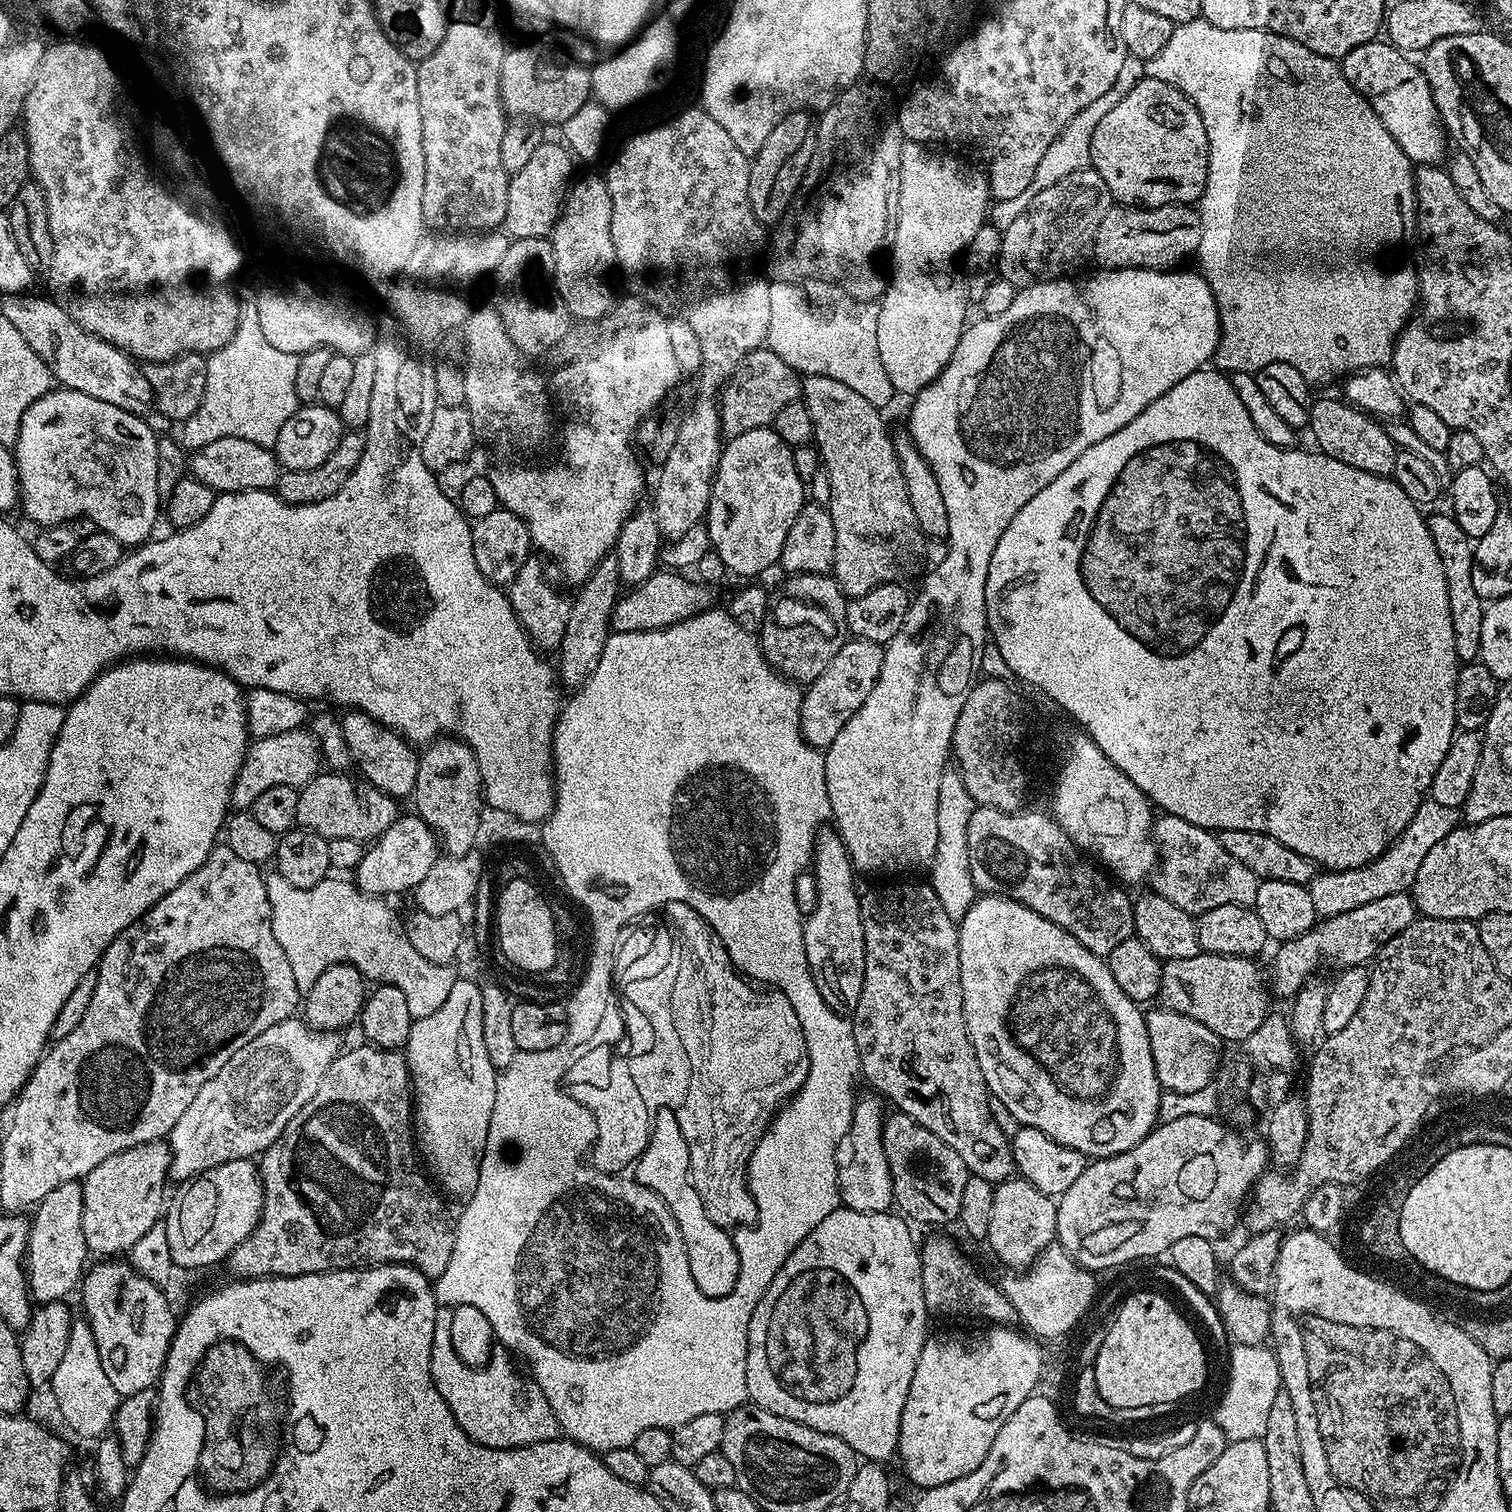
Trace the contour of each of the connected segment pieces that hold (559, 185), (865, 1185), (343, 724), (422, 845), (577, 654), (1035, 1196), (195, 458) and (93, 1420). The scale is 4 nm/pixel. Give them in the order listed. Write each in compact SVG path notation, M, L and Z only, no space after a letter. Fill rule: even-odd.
M543 142L534 150L526 166L510 176L506 198L506 218L502 228L512 240L547 237L551 233L552 227L560 216L564 197L574 176L572 164L574 165L573 157L563 143Z
M861 1095L857 1099L848 1135L836 1151L838 1186L843 1207L859 1212L886 1212L893 1207L894 1197L892 1174L884 1149L885 1101L879 1095L871 1095Z
M355 710L345 711L345 716L339 717L340 729L348 747L351 763L365 776L371 787L382 790L393 798L411 797L416 791L418 782L418 762L420 757L417 749L409 744L404 737L389 730L384 724L379 724L365 712Z
M400 814L365 851L362 862L358 862L356 867L354 883L367 896L393 898L399 892L411 893L418 886L418 882L426 878L426 873L430 871L430 866L434 866L437 858L438 841L430 825L421 816Z
M615 555L605 556L604 561L596 567L595 572L579 587L580 592L571 601L569 620L566 622L565 636L558 649L560 664L558 663L558 676L572 687L579 689L598 670L598 662L602 659L602 652L606 650L606 642L612 627L612 611L616 601L622 595L620 583L620 566Z
M1009 1178L995 1185L993 1215L986 1241L1008 1270L1029 1268L1048 1244L1056 1240L1056 1205L1051 1196L1042 1194L1028 1180Z
M222 438L218 442L212 442L210 446L195 449L190 456L191 479L197 484L205 484L217 494L221 492L266 492L275 489L276 479L279 478L281 471L271 447L246 442L244 438Z
M73 1319L70 1342L66 1344L66 1354L62 1354L62 1362L58 1362L58 1370L54 1370L50 1391L56 1399L56 1408L60 1411L65 1426L74 1435L95 1441L113 1427L122 1397L106 1378L87 1319Z

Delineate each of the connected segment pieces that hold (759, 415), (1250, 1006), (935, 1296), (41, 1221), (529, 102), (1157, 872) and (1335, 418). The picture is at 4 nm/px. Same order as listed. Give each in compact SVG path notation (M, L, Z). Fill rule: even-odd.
M770 350L753 352L731 387L719 397L720 431L725 437L731 438L746 434L748 430L769 427L778 414L782 414L791 404L797 403L801 396L801 373L786 366L786 362L782 362L782 358L778 358L778 354Z
M1200 951L1196 957L1178 958L1177 960L1167 961L1162 967L1162 982L1160 983L1160 995L1158 997L1159 1003L1163 1007L1169 1008L1172 1012L1178 1014L1186 1014L1190 1018L1194 1018L1198 1022L1202 1022L1204 1026L1210 1029L1215 1036L1220 1037L1221 1041L1228 1042L1228 1040L1240 1040L1246 1042L1254 1034L1254 1030L1258 1030L1258 1026L1262 1026L1262 1022L1267 1020L1270 1015L1268 1009L1268 1000L1270 1001L1270 992L1266 987L1266 976L1260 973L1260 968L1256 965L1255 959L1246 956L1223 956L1222 954L1214 954L1213 952Z
M932 1236L928 1241L923 1241L920 1244L920 1261L922 1262L922 1294L926 1298L926 1306L928 1307L929 1313L933 1317L936 1316L969 1316L972 1320L984 1320L980 1322L987 1322L992 1326L1012 1326L1017 1323L1018 1317L1016 1315L1016 1311L1014 1310L1014 1306L1009 1302L1006 1298L1006 1294L1003 1290L1001 1290L999 1283L995 1279L991 1280L988 1276L983 1276L982 1273L976 1269L976 1264L971 1260L970 1257L967 1256L966 1253L963 1252L962 1249L959 1248L958 1245L955 1244L954 1241L951 1240L948 1236Z
M71 1180L58 1186L58 1190L50 1190L50 1194L46 1194L46 1198L42 1198L31 1213L33 1216L30 1216L28 1225L26 1275L28 1291L37 1305L63 1301L68 1298L64 1296L71 1292L73 1295L86 1271L90 1253L82 1234L83 1193L83 1183Z
M552 30L505 51L500 75L500 101L509 117L535 118L544 126L563 126L566 118L589 103L594 48L587 39L584 41L576 34L572 30Z
M1160 814L1152 825L1152 838L1158 863L1150 876L1150 888L1157 896L1174 903L1195 918L1206 910L1214 910L1214 906L1237 904L1251 908L1255 905L1260 877L1250 870L1250 866L1242 866L1238 858L1233 858L1222 848L1215 831L1194 826L1194 822L1186 822L1186 818Z
M1328 396L1313 399L1307 431L1316 439L1315 447L1330 458L1338 458L1338 462L1346 462L1346 466L1354 466L1354 470L1366 470L1366 474L1391 477L1398 451L1396 444L1390 442L1390 434L1386 434L1379 419L1347 400L1331 400Z

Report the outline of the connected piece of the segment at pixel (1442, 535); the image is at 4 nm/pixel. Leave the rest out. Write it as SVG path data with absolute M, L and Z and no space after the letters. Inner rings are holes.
M1447 511L1436 512L1427 517L1430 538L1434 538L1434 550L1438 550L1438 558L1442 562L1442 574L1446 574L1446 594L1450 594L1450 622L1454 626L1454 650L1457 661L1472 662L1479 657L1482 637L1482 620L1485 601L1481 600L1478 590L1474 590L1474 566L1476 565L1476 546L1474 541L1458 526L1458 522Z

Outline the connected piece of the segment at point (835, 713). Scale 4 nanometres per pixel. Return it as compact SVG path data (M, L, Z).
M849 638L842 650L834 654L834 662L830 662L830 666L826 666L826 670L822 670L822 674L818 674L818 678L807 685L800 702L800 732L810 747L826 750L834 738L838 738L842 726L846 726L862 702L870 698L883 662L884 648L881 645Z

